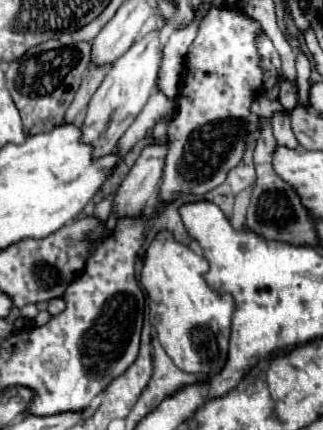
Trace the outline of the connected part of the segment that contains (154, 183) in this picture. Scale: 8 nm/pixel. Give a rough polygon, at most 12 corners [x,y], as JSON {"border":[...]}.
{"border":[[148,144],[118,186],[118,216],[148,206],[162,178],[166,144]]}

